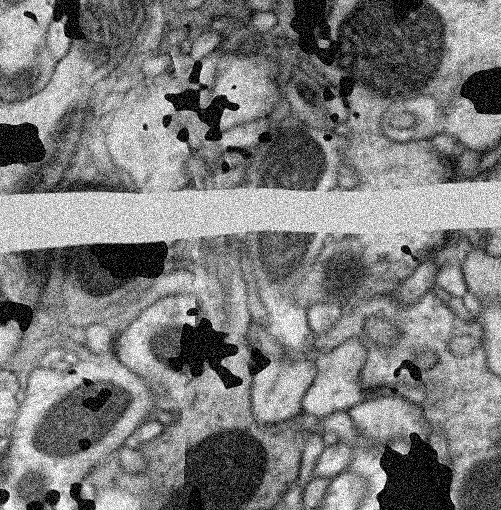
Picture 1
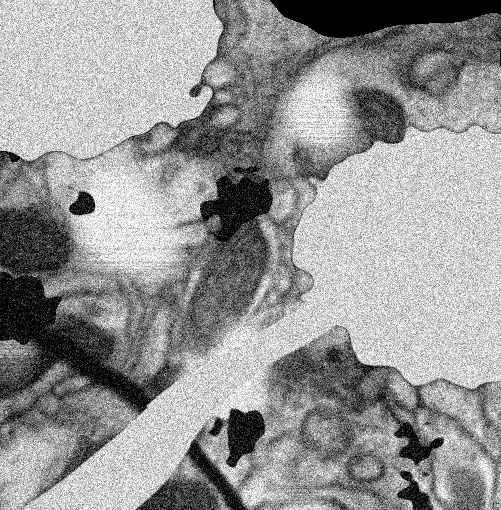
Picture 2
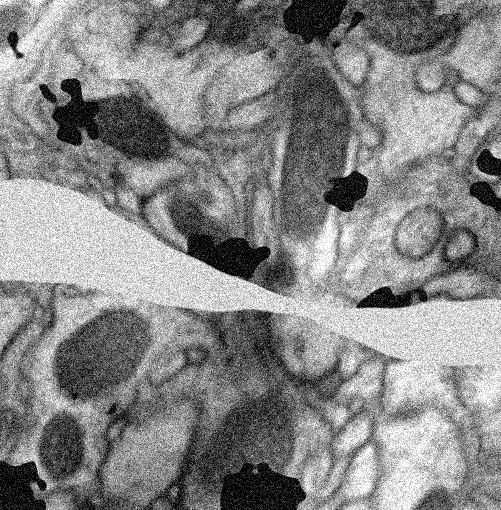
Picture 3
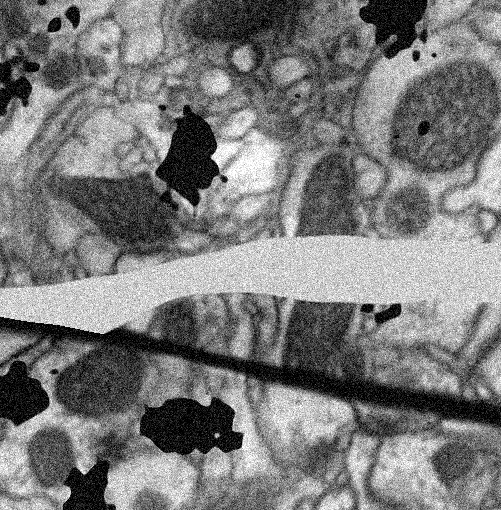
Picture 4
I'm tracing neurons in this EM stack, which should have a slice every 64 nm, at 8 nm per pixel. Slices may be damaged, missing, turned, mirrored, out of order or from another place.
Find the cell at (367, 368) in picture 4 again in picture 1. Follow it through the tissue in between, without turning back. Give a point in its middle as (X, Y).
(323, 318)

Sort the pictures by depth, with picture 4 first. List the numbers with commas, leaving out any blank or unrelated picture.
4, 3, 2, 1

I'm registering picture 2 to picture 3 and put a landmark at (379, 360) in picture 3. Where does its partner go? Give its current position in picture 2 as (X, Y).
(280, 500)

